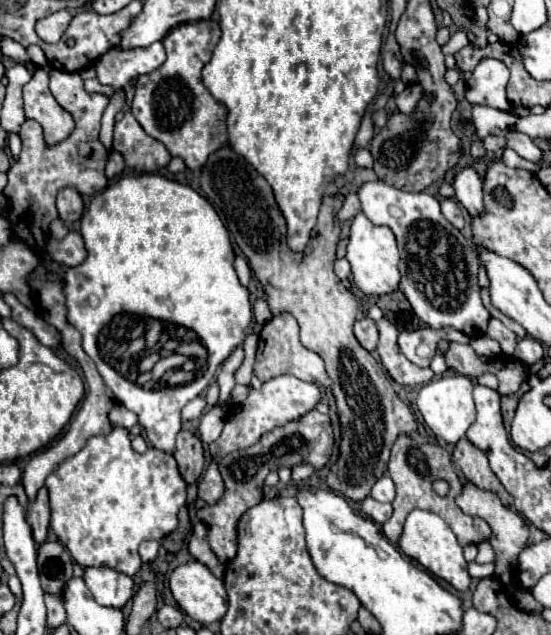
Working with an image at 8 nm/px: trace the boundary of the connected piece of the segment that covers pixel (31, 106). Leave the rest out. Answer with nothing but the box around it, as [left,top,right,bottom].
[22,65,74,145]

